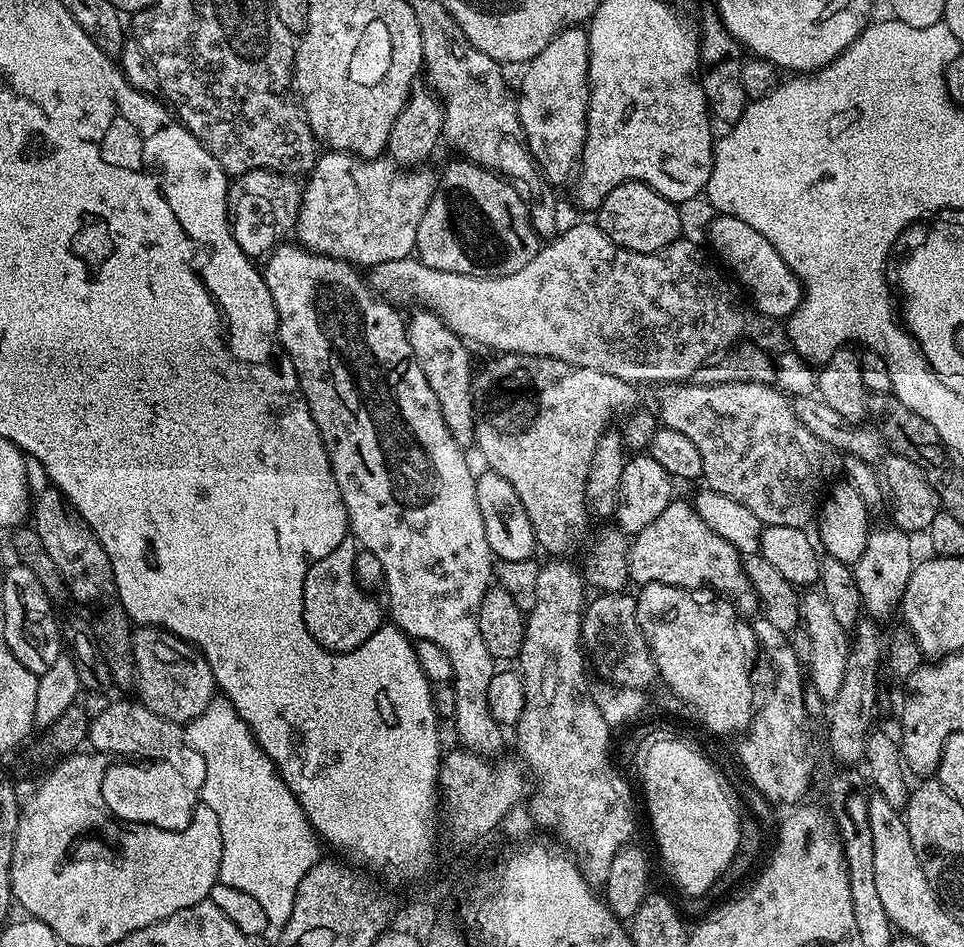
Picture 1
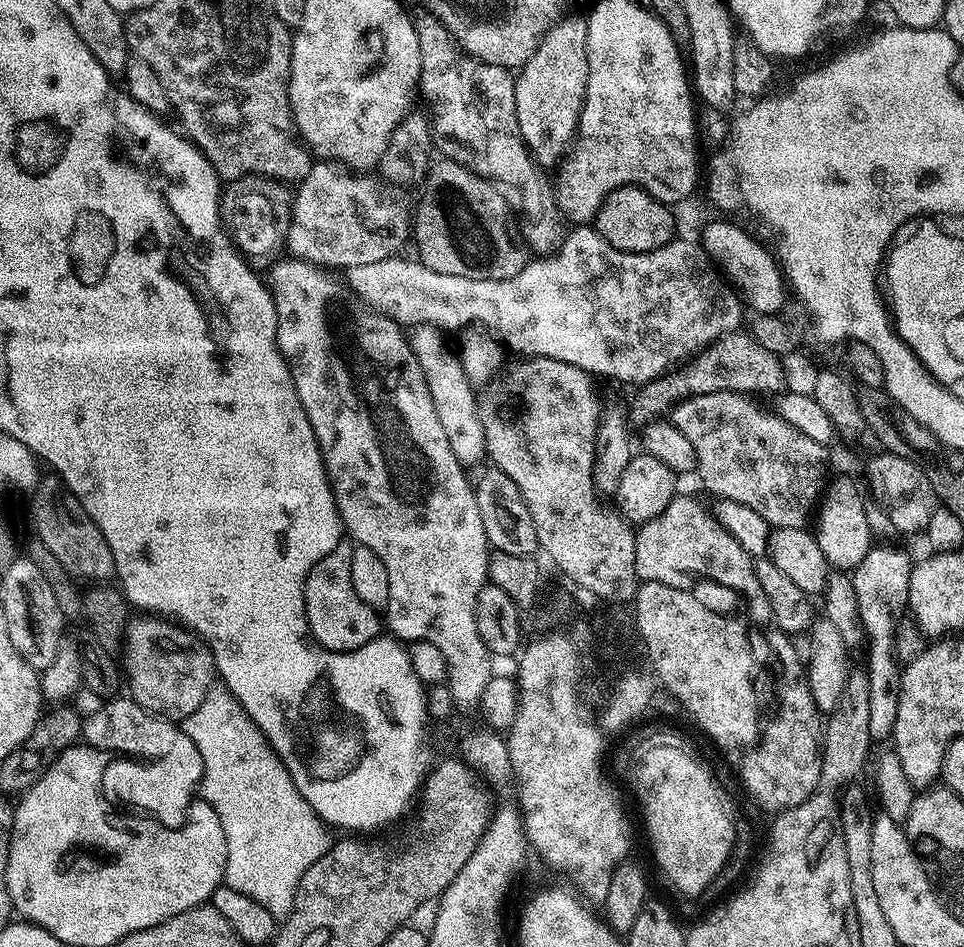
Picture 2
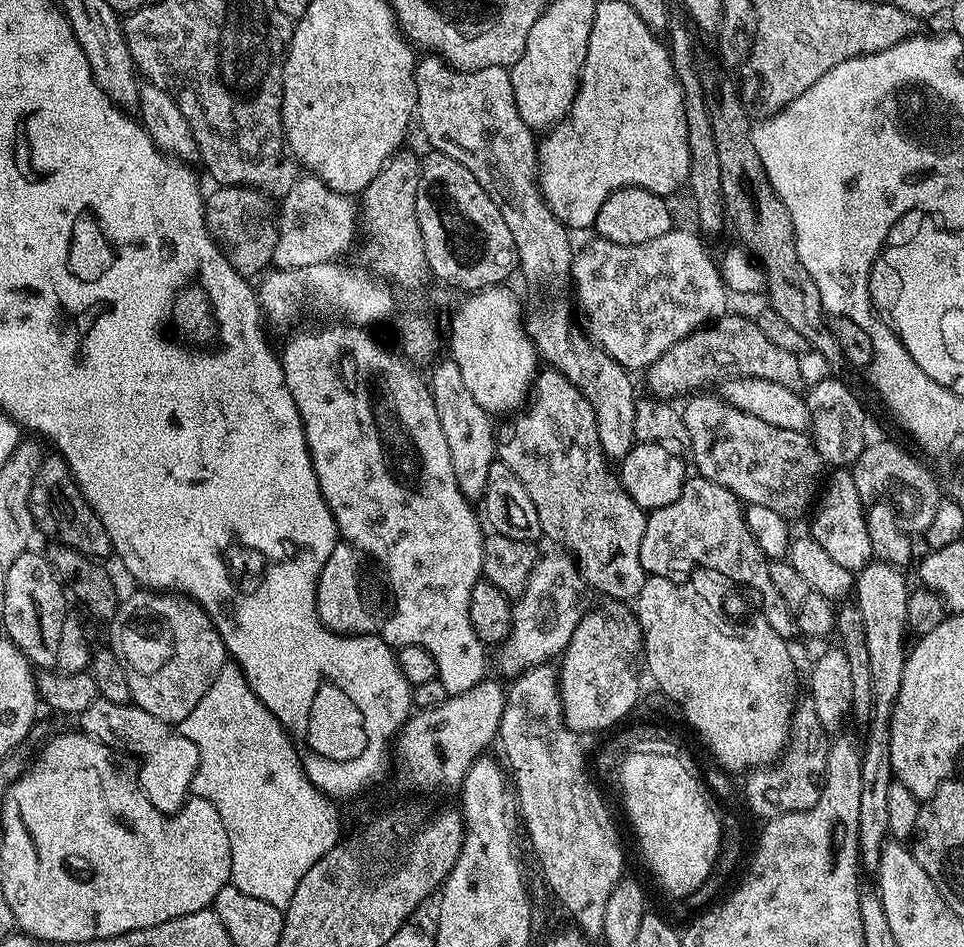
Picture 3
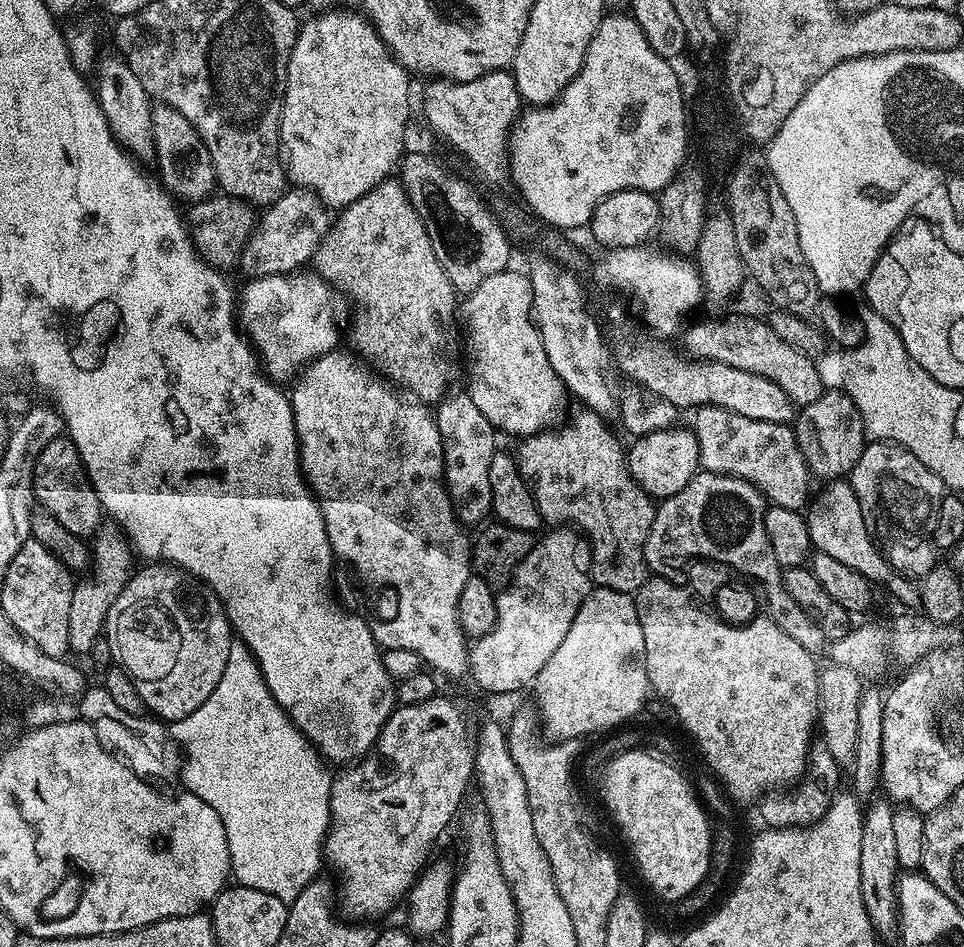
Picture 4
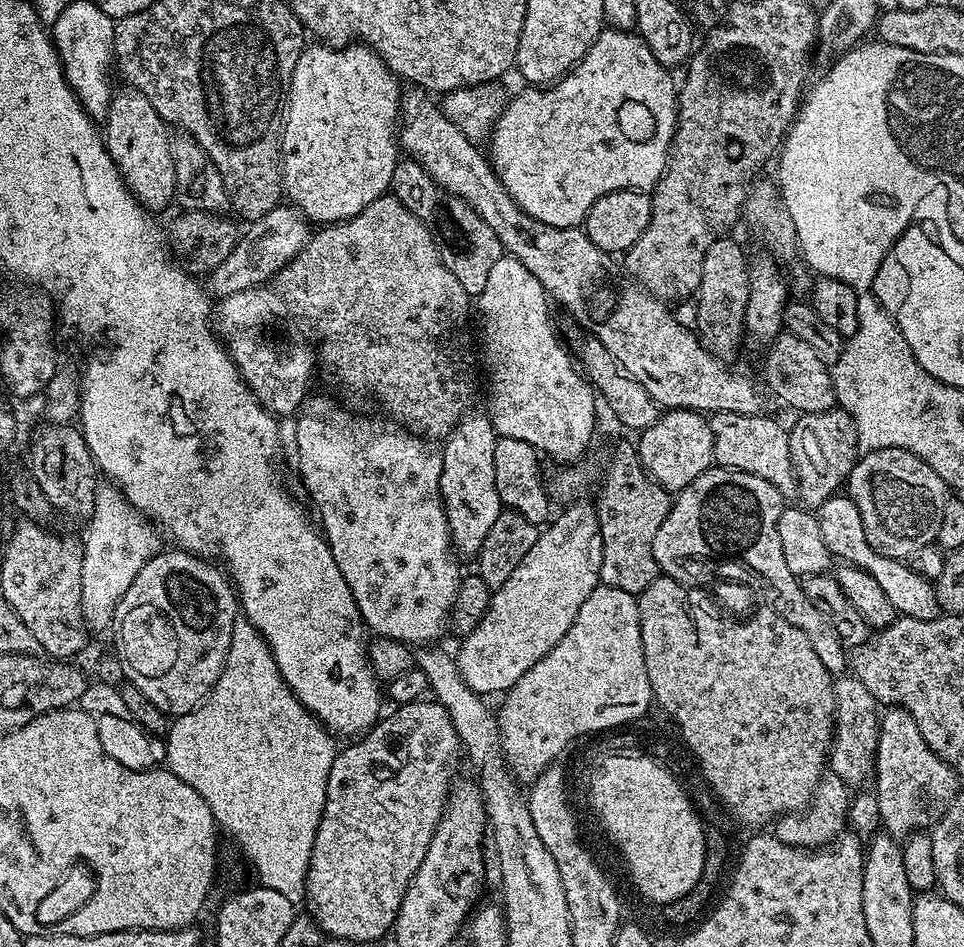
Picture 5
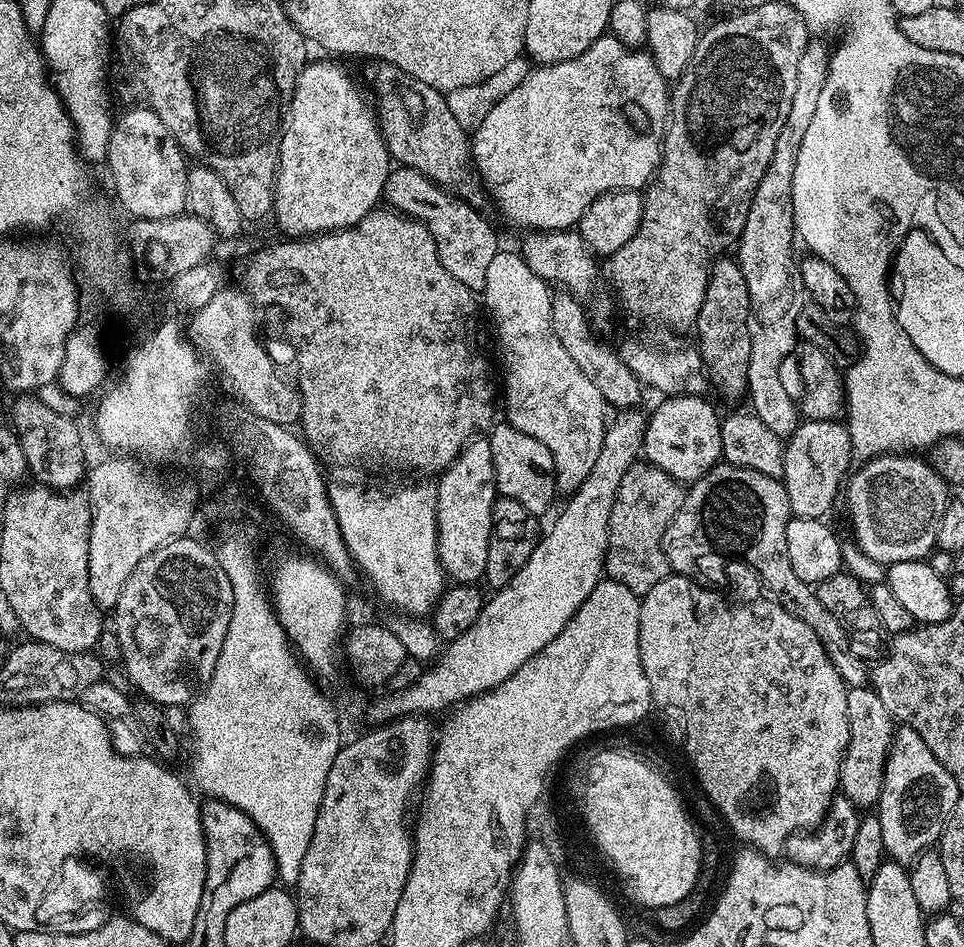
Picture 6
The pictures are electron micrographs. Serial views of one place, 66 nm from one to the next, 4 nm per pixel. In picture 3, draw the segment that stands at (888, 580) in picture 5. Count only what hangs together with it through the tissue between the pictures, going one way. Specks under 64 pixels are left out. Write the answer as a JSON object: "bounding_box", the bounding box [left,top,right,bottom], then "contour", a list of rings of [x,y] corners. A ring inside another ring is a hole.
{"bounding_box":[810,468,873,572],"contour":[[[838,468],[833,472],[835,473],[831,476],[814,514],[810,535],[826,550],[834,562],[841,563],[846,569],[857,572],[873,559],[864,501],[858,494],[858,488],[849,469]]]}

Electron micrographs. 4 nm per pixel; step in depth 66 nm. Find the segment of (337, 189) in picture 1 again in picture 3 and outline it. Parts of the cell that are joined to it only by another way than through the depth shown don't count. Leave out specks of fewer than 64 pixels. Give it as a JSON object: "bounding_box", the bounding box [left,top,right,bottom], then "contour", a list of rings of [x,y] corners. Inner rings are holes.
{"bounding_box":[273,174,358,269],"contour":[[[306,174],[299,177],[290,192],[281,197],[277,224],[278,242],[273,256],[273,265],[277,269],[331,263],[343,257],[340,255],[353,244],[356,230],[358,234],[358,206],[351,197],[330,190],[320,179]]]}

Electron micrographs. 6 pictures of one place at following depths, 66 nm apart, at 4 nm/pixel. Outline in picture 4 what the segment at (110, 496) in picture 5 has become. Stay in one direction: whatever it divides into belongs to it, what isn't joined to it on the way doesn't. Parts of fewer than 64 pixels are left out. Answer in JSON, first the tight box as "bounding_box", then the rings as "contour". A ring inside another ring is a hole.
{"bounding_box":[68,530,134,653],"contour":[[[104,530],[95,537],[96,548],[94,544],[91,549],[92,567],[90,577],[92,576],[92,584],[77,583],[72,589],[68,647],[73,653],[91,653],[94,642],[101,639],[102,633],[105,631],[110,606],[114,606],[118,594],[127,584],[128,577],[133,571],[134,553],[127,539],[119,531],[116,532]]]}

